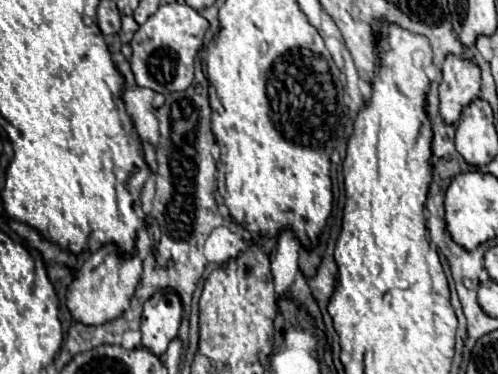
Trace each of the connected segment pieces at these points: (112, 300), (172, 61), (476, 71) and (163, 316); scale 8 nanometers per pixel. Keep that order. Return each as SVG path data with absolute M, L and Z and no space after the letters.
M104 244L100 250L92 252L88 260L84 258L84 262L78 268L78 276L68 288L68 308L74 320L80 320L88 326L96 326L112 318L118 318L128 308L128 302L138 286L140 274L142 260L136 248L130 252L130 258L124 258L116 244Z
M162 4L154 16L150 16L140 30L134 34L130 66L138 86L154 92L180 92L186 90L194 80L194 58L202 46L208 22L200 12L186 4Z
M448 54L444 60L438 92L440 114L444 122L458 122L462 108L480 96L480 66L474 62L474 58Z
M160 290L144 304L142 314L142 346L162 356L168 344L178 336L182 320L182 302L174 290Z

